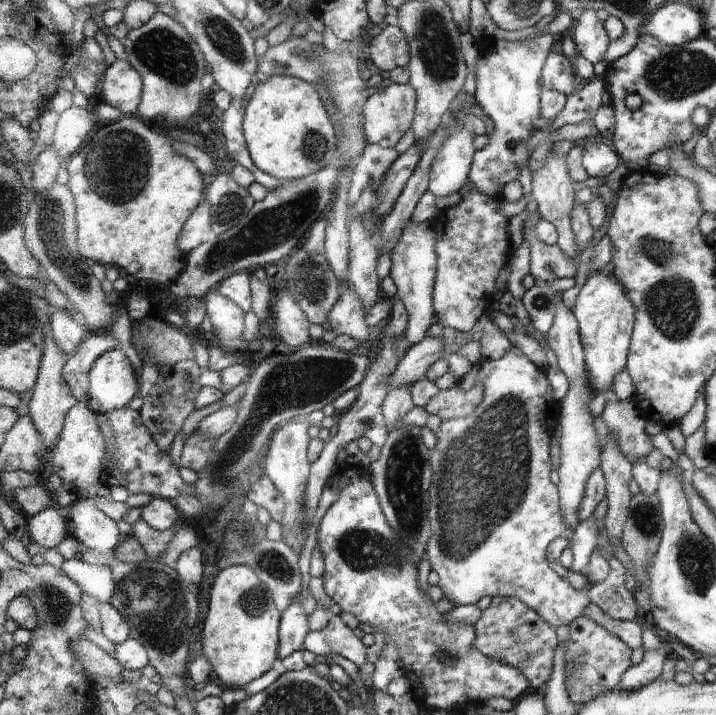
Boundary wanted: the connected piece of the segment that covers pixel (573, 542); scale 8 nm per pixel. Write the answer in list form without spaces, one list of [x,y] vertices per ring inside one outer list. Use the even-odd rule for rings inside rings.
[[[593,514],[586,521],[579,522],[574,530],[574,535],[569,539],[569,548],[572,551],[574,561],[570,569],[566,569],[566,572],[583,573],[592,552],[599,546],[598,537],[598,526]]]

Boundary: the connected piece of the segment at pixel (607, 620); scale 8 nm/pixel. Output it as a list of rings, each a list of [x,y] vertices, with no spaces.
[[[593,604],[588,605],[585,612],[582,614],[587,618],[594,620],[599,626],[608,630],[610,634],[615,635],[622,640],[625,646],[628,646],[632,651],[642,648],[642,633],[645,627],[639,627],[634,621],[618,621],[607,616],[598,606]]]

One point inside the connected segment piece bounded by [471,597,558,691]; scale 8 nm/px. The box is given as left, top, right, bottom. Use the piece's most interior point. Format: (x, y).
(509, 631)

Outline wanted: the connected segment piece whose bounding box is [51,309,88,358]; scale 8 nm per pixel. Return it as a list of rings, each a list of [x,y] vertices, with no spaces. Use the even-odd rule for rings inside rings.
[[[57,309],[51,330],[59,350],[68,358],[76,353],[77,347],[83,342],[88,332],[86,327],[80,326],[70,316]]]

